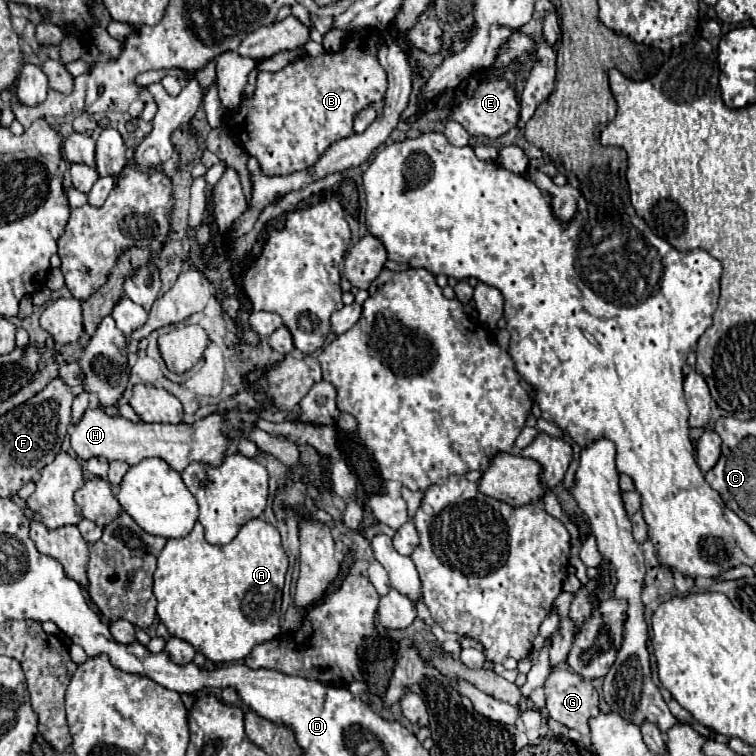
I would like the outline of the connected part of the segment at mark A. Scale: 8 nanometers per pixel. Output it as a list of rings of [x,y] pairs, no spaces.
[[[250,519],[242,529],[240,533],[234,537],[232,543],[228,545],[210,545],[206,543],[204,539],[204,529],[200,523],[194,525],[192,533],[186,535],[186,537],[180,537],[180,539],[168,539],[168,543],[164,545],[164,549],[160,551],[158,555],[158,567],[154,571],[154,595],[158,599],[158,607],[156,607],[156,613],[160,617],[160,621],[166,625],[168,633],[172,637],[178,637],[186,643],[190,643],[198,653],[202,653],[206,659],[214,661],[214,663],[228,663],[228,661],[240,661],[244,659],[254,645],[258,643],[264,643],[264,641],[270,641],[270,639],[276,639],[280,635],[280,603],[282,603],[282,587],[284,587],[284,575],[286,575],[286,569],[288,569],[288,557],[282,549],[282,543],[280,543],[280,533],[266,521],[262,519]]]

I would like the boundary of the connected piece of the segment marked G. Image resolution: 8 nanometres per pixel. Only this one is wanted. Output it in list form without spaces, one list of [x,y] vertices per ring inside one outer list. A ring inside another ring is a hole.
[[[564,667],[552,669],[544,683],[546,709],[550,717],[580,731],[582,737],[590,733],[588,719],[598,715],[598,693],[590,681]]]

